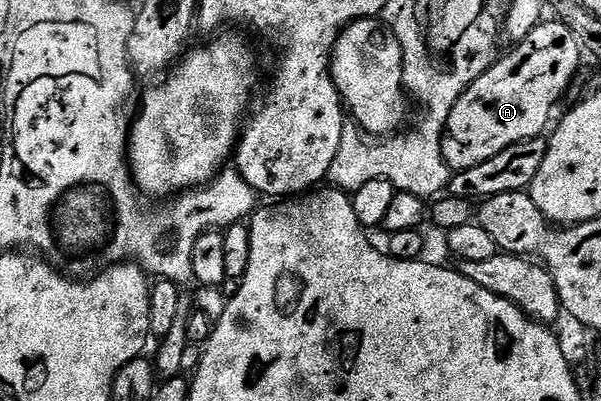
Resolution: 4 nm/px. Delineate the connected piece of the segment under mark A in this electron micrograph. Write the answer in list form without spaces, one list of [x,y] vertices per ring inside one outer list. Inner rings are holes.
[[[559,21],[552,22],[538,23],[525,39],[514,46],[517,47],[514,51],[506,55],[504,52],[487,73],[461,92],[451,109],[445,135],[441,139],[445,163],[454,172],[471,169],[519,141],[546,134],[549,118],[576,77],[583,56],[581,42],[575,33]]]

